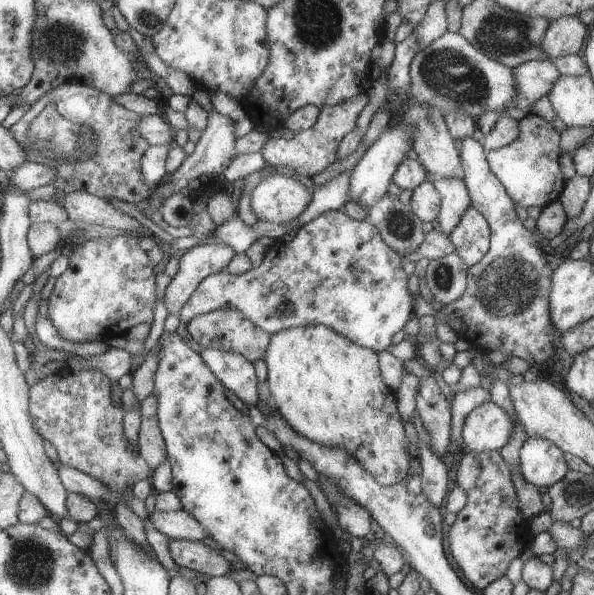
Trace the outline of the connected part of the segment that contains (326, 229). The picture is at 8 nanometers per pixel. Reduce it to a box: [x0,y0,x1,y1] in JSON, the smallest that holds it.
[178,210,414,354]

